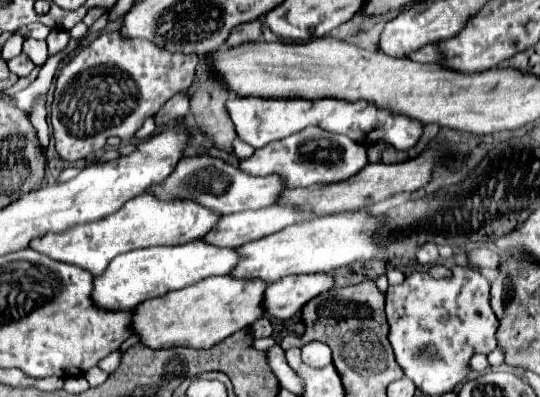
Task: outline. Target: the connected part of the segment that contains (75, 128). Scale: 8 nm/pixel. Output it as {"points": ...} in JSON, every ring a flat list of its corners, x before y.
{"points":[[105,32,85,44,67,62,55,80,55,98,51,104,51,124,55,136,55,150,65,160,79,160,101,150,109,136,131,140,145,118,153,116,171,96,187,90,193,84,199,58,195,54,169,54,149,40,123,40,119,32]]}

